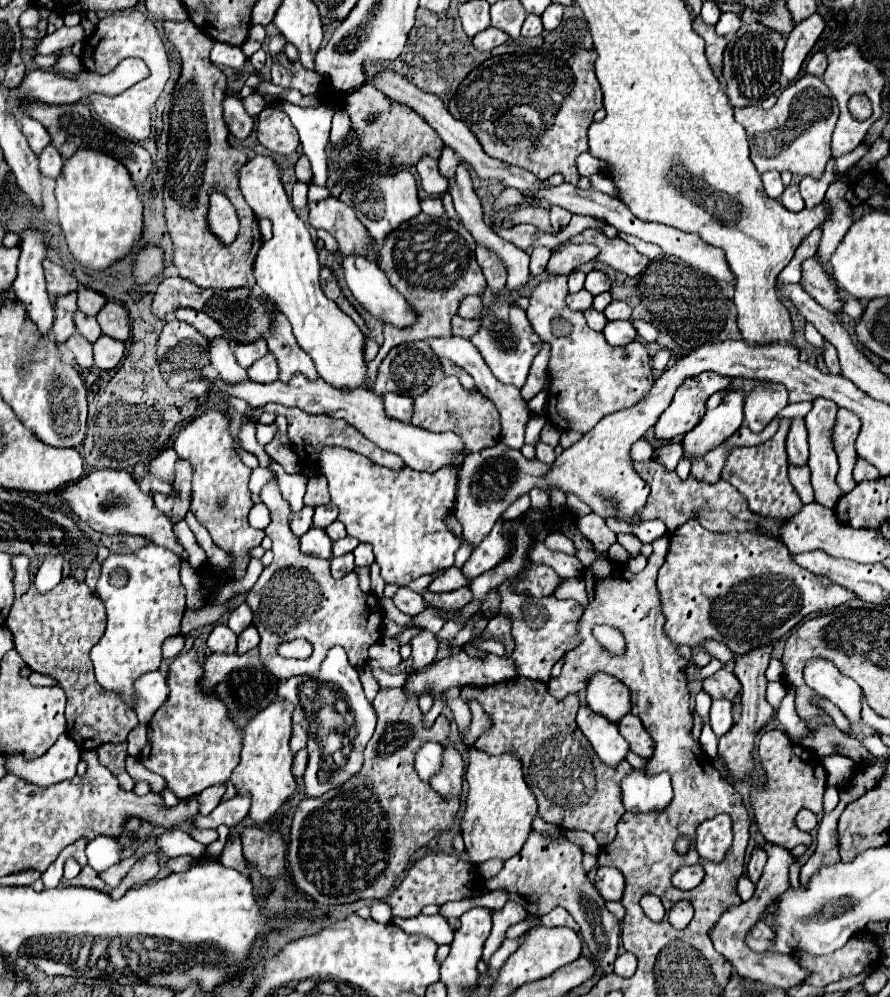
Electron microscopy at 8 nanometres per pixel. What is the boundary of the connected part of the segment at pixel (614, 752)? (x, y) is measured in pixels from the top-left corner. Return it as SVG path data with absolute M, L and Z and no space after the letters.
M581 706L577 712L577 726L591 742L599 760L607 766L619 766L629 752L629 742L621 736L619 726L605 716Z

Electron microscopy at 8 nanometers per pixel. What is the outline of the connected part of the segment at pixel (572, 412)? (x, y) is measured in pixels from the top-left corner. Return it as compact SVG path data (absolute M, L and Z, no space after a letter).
M549 276L541 282L527 308L527 318L539 338L551 346L547 378L549 378L549 404L547 420L567 432L575 430L587 434L603 416L639 404L653 386L651 356L641 342L631 342L621 348L607 344L601 332L587 326L581 312L569 310L565 304L567 276Z

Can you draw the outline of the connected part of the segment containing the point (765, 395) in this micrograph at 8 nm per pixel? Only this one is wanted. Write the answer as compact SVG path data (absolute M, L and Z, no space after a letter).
M767 382L755 388L745 398L745 422L753 432L761 432L775 414L787 406L787 392L783 384Z

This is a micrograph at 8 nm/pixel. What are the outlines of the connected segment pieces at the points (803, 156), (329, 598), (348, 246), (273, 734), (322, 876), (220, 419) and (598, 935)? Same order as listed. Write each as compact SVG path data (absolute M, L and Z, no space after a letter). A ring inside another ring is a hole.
M805 74L787 86L771 110L763 110L761 106L735 108L735 120L747 132L751 160L759 174L769 170L789 170L793 174L821 178L821 172L825 172L825 166L831 158L829 144L837 118L839 112L833 94L821 78L811 74Z
M267 484L261 490L261 500L271 512L271 524L265 528L265 534L273 542L273 562L261 572L259 580L245 598L249 608L253 610L253 626L261 636L261 662L277 678L311 676L319 672L327 652L333 646L343 646L353 668L367 666L369 648L371 644L377 644L377 640L381 640L383 632L383 612L379 598L359 588L359 576L355 572L343 576L341 580L333 580L329 560L323 560L331 558L333 544L325 530L311 528L307 534L303 534L299 550L299 538L289 530L291 508L281 498L277 484ZM295 638L305 638L313 646L313 654L307 660L279 656L279 646Z
M325 198L321 202L309 204L309 224L313 228L327 230L337 242L343 256L357 256L357 252L365 252L369 260L379 262L377 242L365 232L363 224L357 220L353 208L341 202L339 198Z
M275 700L263 712L259 712L247 726L243 736L243 750L241 762L231 774L231 782L235 784L237 794L251 796L251 812L249 818L255 824L269 822L275 812L285 804L285 800L297 790L295 776L291 772L293 766L293 752L289 748L291 738L291 712L293 704Z
M401 688L379 690L375 696L375 712L377 712L377 728L373 738L365 748L363 770L347 780L343 786L325 792L319 798L305 798L297 806L293 826L291 826L291 842L289 842L289 868L297 886L307 892L313 900L321 904L345 904L355 902L359 898L365 900L383 900L391 892L399 874L407 868L411 856L427 846L435 836L449 830L455 822L459 802L445 800L435 790L429 788L423 780L419 780L413 764L415 754L421 744L427 740L445 744L451 732L451 722L441 714L433 726L423 724L423 712L417 706L417 698L407 698ZM371 804L379 806L379 814L371 814Z
M207 410L207 412L199 414L197 418L193 418L185 428L179 430L175 446L173 446L175 452L179 454L179 458L189 460L189 464L193 468L191 512L195 514L199 524L209 530L215 546L219 546L223 552L227 552L231 556L231 566L227 570L213 568L211 564L205 564L205 570L199 570L205 578L205 582L201 584L203 606L197 608L197 610L193 610L193 608L185 610L183 624L181 624L183 636L197 630L197 628L203 628L207 624L215 624L223 614L229 612L229 608L231 608L231 604L237 596L219 604L215 600L215 594L229 580L239 580L239 578L245 576L247 564L251 560L249 552L251 552L251 548L259 546L263 536L265 536L263 530L255 530L247 522L247 514L253 506L251 492L247 488L251 468L247 468L243 464L239 452L235 450L235 442L237 442L237 438L229 430L227 416L223 416L221 412L215 412L215 410Z
M535 830L531 832L529 840L525 842L523 850L509 858L503 866L503 870L487 880L487 890L507 890L509 898L523 904L529 914L547 914L551 910L551 904L563 906L579 924L581 936L585 938L591 960L597 962L601 976L613 974L613 962L617 958L619 950L619 934L621 926L619 920L607 912L605 900L599 896L597 888L587 880L583 866L583 852L573 842L561 838L561 840L547 840Z

